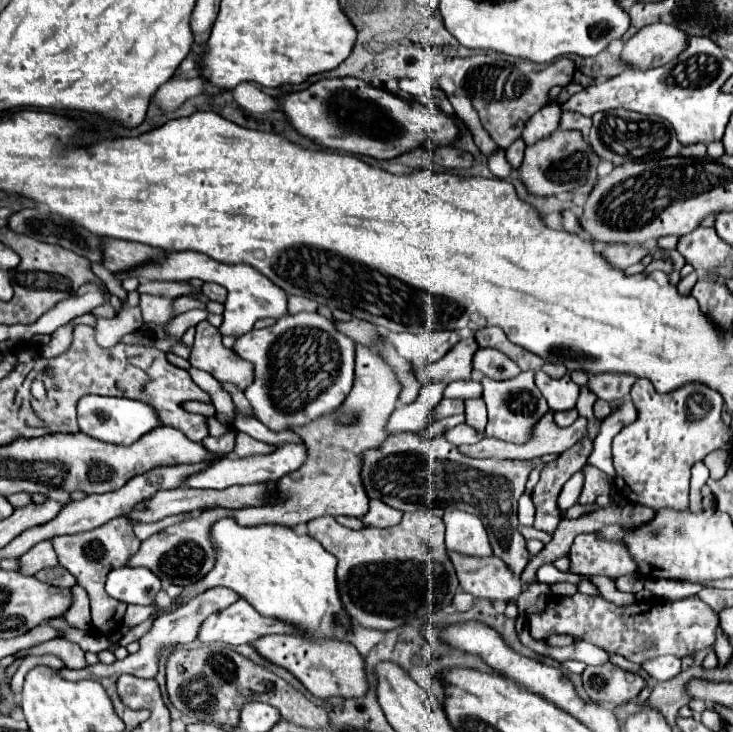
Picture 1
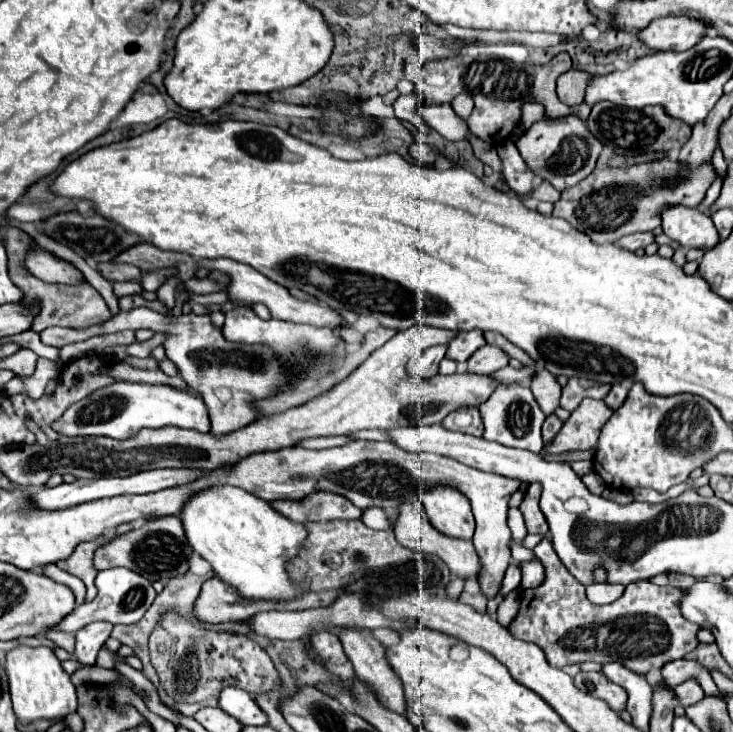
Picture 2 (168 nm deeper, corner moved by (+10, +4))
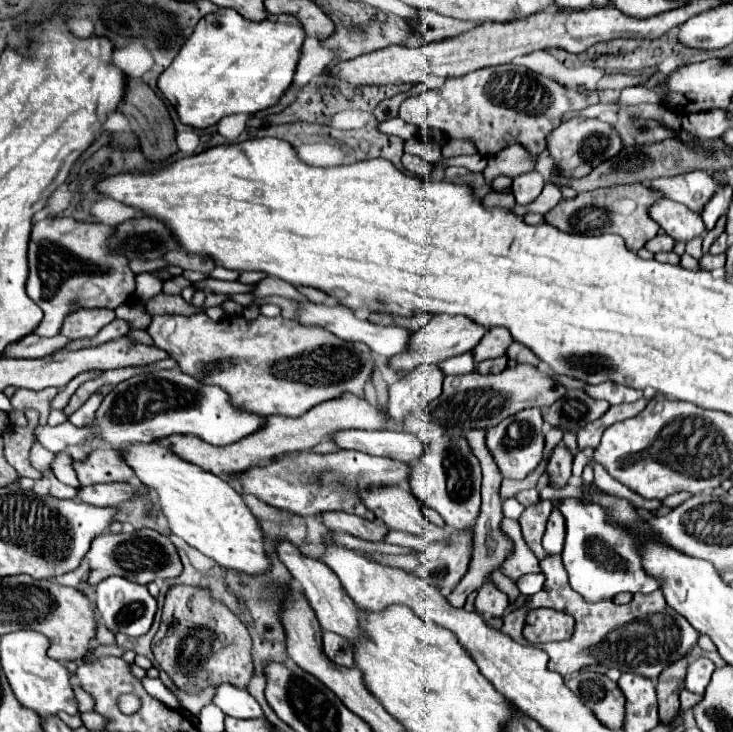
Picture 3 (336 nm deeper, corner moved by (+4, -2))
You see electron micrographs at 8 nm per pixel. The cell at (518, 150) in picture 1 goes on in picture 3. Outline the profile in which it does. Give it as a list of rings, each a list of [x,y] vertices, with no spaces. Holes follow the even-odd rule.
[[[538,170],[520,174],[512,180],[512,192],[514,192],[518,204],[534,202],[538,198],[538,194],[542,192],[542,188],[544,188],[544,178]]]

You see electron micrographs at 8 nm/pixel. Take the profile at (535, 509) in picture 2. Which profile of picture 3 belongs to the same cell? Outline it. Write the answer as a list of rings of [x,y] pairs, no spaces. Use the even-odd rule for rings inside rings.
[[[540,500],[538,504],[530,504],[520,516],[520,526],[522,526],[524,540],[538,558],[546,556],[540,540],[542,540],[542,534],[546,530],[546,520],[548,520],[552,508],[554,508],[552,500]]]

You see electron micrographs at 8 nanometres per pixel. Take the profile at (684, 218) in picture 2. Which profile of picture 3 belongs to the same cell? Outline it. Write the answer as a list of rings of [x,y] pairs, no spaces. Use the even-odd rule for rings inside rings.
[[[668,198],[658,200],[650,208],[650,218],[658,222],[660,228],[676,242],[690,242],[694,236],[706,234],[700,214],[690,212],[690,208],[682,208],[682,204],[674,204],[674,200]]]

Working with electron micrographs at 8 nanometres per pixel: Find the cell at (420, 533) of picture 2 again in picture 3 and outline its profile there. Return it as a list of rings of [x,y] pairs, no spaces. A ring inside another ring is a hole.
[[[398,486],[372,488],[362,494],[362,500],[376,514],[376,518],[380,518],[392,530],[416,534],[426,544],[446,544],[446,540],[450,538],[450,530],[426,522],[420,510],[420,502],[414,494],[410,498],[408,490],[402,490]]]

